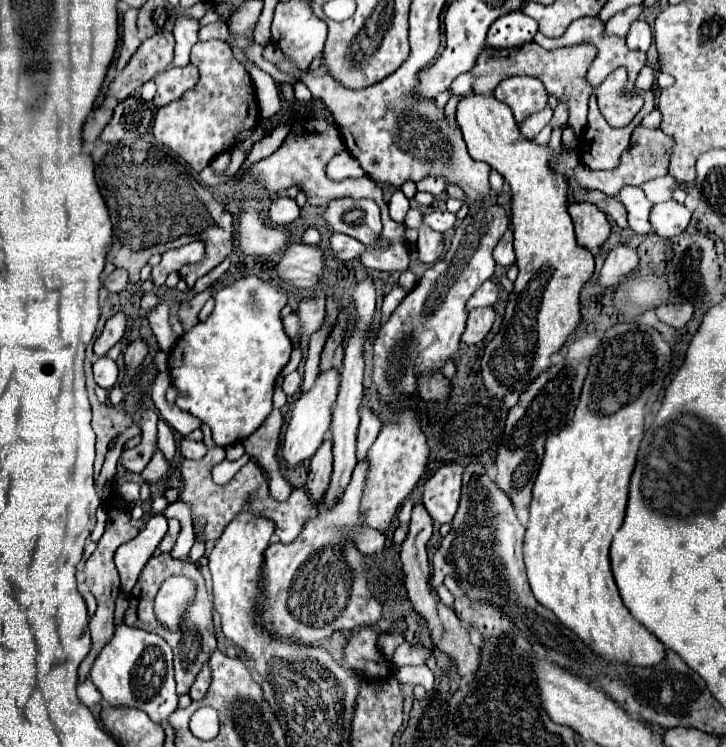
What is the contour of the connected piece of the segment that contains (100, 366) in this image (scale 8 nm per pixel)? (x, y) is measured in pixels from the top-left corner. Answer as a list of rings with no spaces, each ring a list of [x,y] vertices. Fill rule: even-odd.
[[[103,356],[99,358],[95,364],[93,364],[93,374],[95,374],[95,382],[101,386],[101,388],[107,388],[111,390],[115,380],[117,380],[117,364],[109,358],[109,356]]]

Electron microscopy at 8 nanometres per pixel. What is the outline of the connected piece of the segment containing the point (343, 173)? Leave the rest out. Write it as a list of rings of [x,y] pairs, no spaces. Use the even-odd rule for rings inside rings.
[[[343,148],[335,158],[331,158],[331,162],[325,168],[327,176],[331,180],[343,180],[343,178],[359,178],[365,176],[363,168],[357,164],[357,160]]]

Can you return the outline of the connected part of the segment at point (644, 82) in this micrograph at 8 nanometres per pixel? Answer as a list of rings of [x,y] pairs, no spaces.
[[[645,64],[645,68],[639,72],[639,78],[637,78],[637,88],[641,90],[647,90],[653,86],[653,80],[655,80],[655,70],[651,64]]]

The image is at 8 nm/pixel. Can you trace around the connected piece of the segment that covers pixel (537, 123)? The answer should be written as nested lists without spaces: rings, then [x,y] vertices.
[[[547,106],[545,110],[541,110],[541,112],[537,112],[537,114],[533,114],[533,116],[529,116],[521,126],[525,128],[527,126],[527,138],[529,140],[533,140],[547,124],[549,124],[549,120],[551,120],[551,116],[553,116],[553,110]]]

